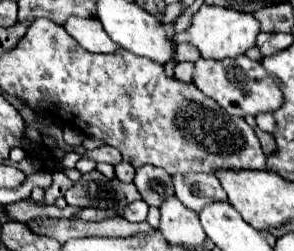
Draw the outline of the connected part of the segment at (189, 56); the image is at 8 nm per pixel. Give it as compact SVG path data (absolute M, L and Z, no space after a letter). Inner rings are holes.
M178 44L176 46L176 56L174 56L176 64L178 62L186 62L186 60L194 62L196 58L200 58L200 56L198 56L198 50L194 46L188 46L188 44Z

